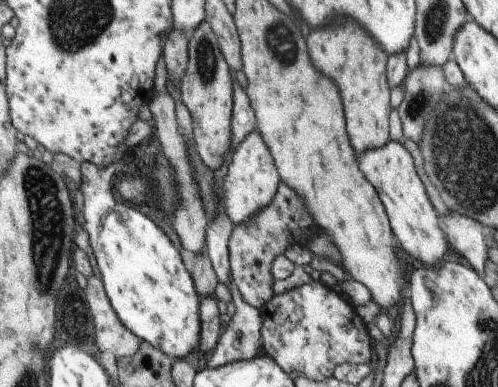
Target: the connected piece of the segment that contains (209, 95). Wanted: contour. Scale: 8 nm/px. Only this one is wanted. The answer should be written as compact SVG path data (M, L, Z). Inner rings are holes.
M203 19L188 38L187 67L179 81L180 98L191 116L193 150L203 166L212 172L225 161L231 145L230 119L233 89L228 65L225 63L211 25Z

